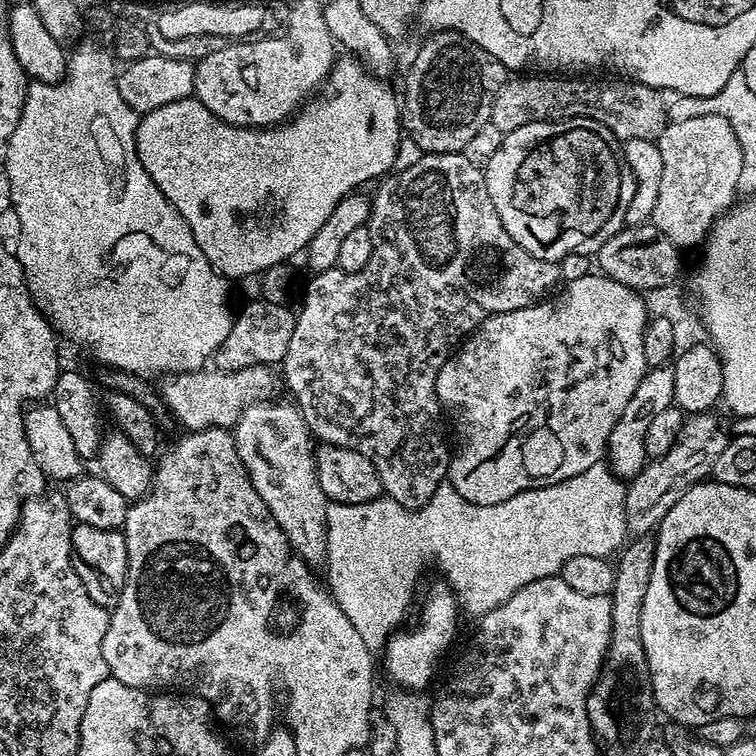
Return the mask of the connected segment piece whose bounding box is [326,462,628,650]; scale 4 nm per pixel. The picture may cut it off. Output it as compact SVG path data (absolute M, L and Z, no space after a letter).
M601 462L590 466L590 470L578 474L574 478L566 478L557 484L547 484L545 488L522 490L518 494L514 494L514 498L506 498L506 502L498 502L494 506L482 506L474 502L466 502L466 498L462 498L462 494L458 494L458 490L454 490L452 485L447 482L437 484L434 494L429 500L421 508L415 510L404 508L398 502L387 498L362 502L361 504L329 503L328 513L326 514L326 550L328 551L326 557L326 569L328 568L326 587L331 592L332 599L336 601L336 605L342 610L342 614L346 614L346 618L350 618L350 622L354 625L354 630L358 630L358 635L361 636L362 642L366 642L366 646L373 650L383 649L389 637L404 624L402 623L404 615L407 614L408 607L412 604L412 595L416 592L416 583L420 580L420 571L431 560L440 567L441 574L448 579L446 581L447 587L451 589L453 596L456 597L459 607L465 613L468 611L473 618L485 616L494 606L500 606L502 602L506 602L506 598L510 598L510 594L522 590L522 586L526 586L538 578L557 575L563 569L564 563L570 558L575 558L579 555L594 555L608 558L613 554L619 553L626 543L626 533L628 532L628 523L624 517L625 487L625 481L617 476L608 467L607 463Z

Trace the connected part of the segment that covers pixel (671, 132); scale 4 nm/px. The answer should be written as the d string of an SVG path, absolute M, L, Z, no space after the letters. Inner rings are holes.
M690 116L673 119L659 138L662 154L662 182L658 182L658 198L654 201L651 223L681 250L703 245L717 220L733 207L738 196L738 178L742 174L742 152L734 130L724 118Z

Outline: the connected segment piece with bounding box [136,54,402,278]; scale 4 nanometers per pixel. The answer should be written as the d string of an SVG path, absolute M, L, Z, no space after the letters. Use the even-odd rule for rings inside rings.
M344 54L337 59L332 66L324 83L320 85L318 91L293 115L282 124L270 128L239 128L233 124L227 124L218 119L202 102L195 98L189 98L182 102L170 102L166 106L158 106L158 110L150 110L139 117L136 126L136 149L138 158L150 174L154 186L166 194L166 198L176 207L178 214L190 226L202 254L214 265L216 270L223 276L235 278L235 276L252 276L263 274L268 268L291 261L295 252L303 253L307 249L310 238L318 234L318 229L322 227L322 222L330 218L334 211L334 206L342 202L342 198L353 195L363 184L379 181L385 174L393 171L392 163L396 160L396 151L400 148L400 136L402 140L402 104L396 96L383 84L383 79L374 78L357 57L351 54Z

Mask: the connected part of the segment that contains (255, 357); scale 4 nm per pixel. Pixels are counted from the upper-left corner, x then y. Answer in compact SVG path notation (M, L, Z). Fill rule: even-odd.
M253 298L244 309L235 313L230 334L222 346L218 346L214 364L221 372L237 372L251 364L267 364L276 366L283 361L286 346L290 346L290 338L294 334L296 312L288 304L275 304L259 298Z

